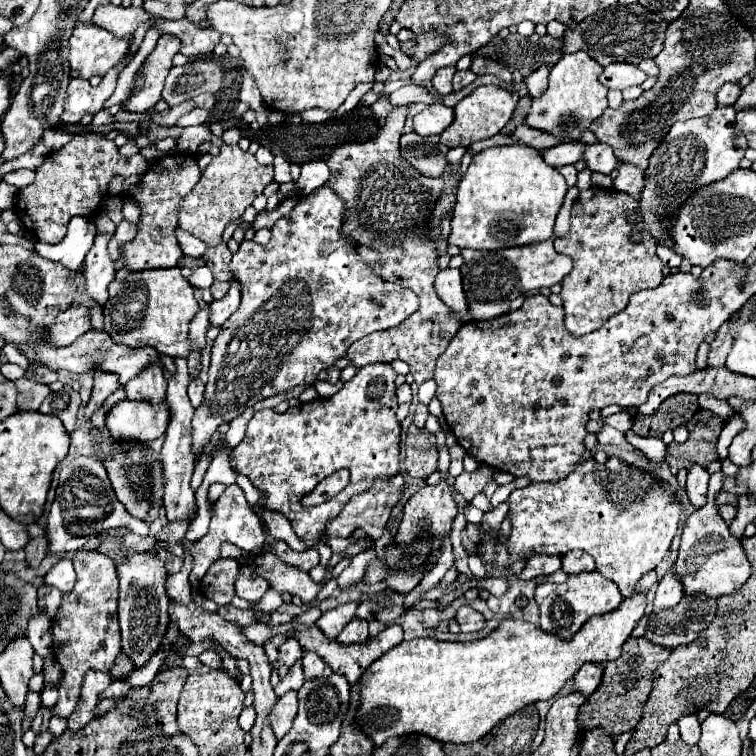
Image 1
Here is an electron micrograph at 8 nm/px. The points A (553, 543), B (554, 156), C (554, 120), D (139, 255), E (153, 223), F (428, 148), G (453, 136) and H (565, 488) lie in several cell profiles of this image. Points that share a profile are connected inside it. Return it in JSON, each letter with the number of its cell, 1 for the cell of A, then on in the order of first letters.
{"A":1,"B":2,"C":3,"D":4,"E":4,"F":5,"G":6,"H":1}

